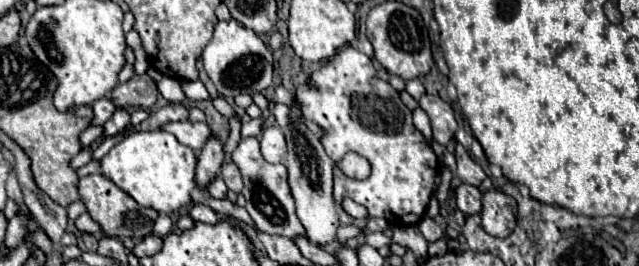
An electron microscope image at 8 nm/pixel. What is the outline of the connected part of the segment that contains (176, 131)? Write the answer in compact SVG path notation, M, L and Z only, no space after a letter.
M172 122L170 126L164 126L164 130L172 132L178 142L194 148L196 152L204 148L204 144L210 140L212 136L212 130L208 128L208 124L204 122Z

